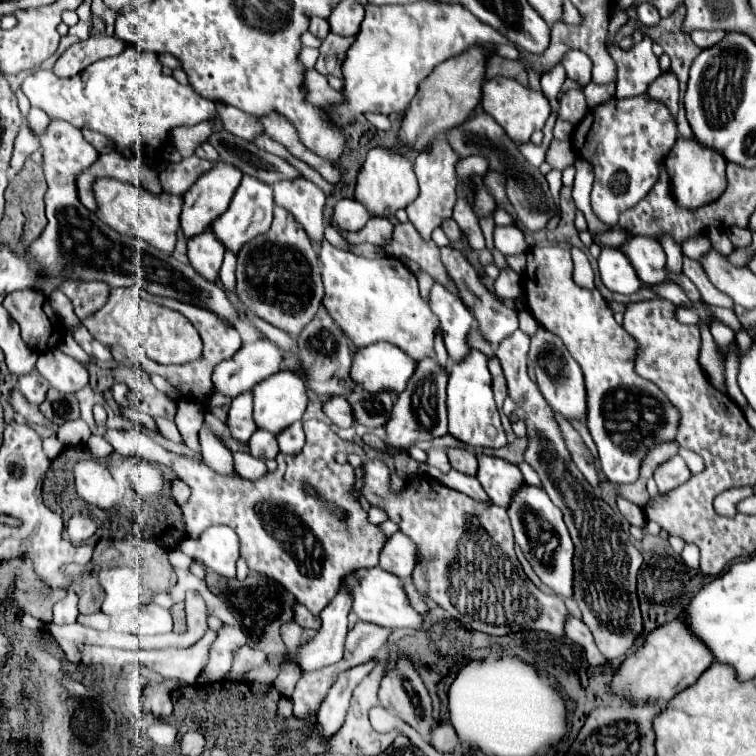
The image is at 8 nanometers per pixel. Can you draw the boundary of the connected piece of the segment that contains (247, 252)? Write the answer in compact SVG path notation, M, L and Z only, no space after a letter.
M275 206L269 232L247 242L237 254L237 292L249 312L269 324L299 334L323 300L321 270L305 230L285 208Z

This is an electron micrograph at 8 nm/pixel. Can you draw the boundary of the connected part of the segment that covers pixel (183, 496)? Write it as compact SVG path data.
M175 478L175 480L171 480L169 484L171 484L171 490L173 490L173 492L171 492L173 500L175 500L179 506L181 506L181 504L185 504L185 502L187 502L187 498L189 498L189 494L191 494L191 492L189 492L189 486L187 486L185 482L177 480L177 478Z

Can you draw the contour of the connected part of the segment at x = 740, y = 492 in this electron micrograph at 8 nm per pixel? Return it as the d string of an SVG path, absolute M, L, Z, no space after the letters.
M733 488L733 490L725 490L715 498L715 510L721 516L735 516L737 514L737 502L751 496L753 488Z

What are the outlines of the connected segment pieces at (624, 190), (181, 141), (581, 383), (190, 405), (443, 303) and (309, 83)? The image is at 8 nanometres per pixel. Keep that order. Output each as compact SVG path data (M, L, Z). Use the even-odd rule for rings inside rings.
M641 94L641 98L611 98L591 108L585 114L585 118L575 126L571 146L577 148L577 156L581 156L593 166L595 182L591 190L591 206L595 216L607 226L615 226L619 214L633 208L655 186L661 162L675 142L677 142L677 122L673 114L669 114L669 108L663 102L657 102L647 94Z
M205 120L205 122L197 124L197 126L175 128L171 132L171 142L181 152L181 156L187 158L187 156L193 154L193 150L195 150L197 144L201 144L201 142L205 142L209 138L211 130L213 130L213 122L211 120Z
M539 328L537 336L531 338L531 350L529 350L529 364L533 364L537 374L537 386L547 400L547 404L553 408L553 412L561 414L565 420L577 420L587 422L587 394L585 394L585 376L581 366L573 360L573 356L567 352L561 338L557 338L553 332Z
M181 400L179 402L179 410L175 416L175 424L185 440L185 444L197 454L201 456L201 446L199 446L199 428L201 428L201 418L203 418L205 408L199 406L197 402L189 402L189 400Z
M435 284L431 290L431 310L441 322L443 340L447 346L447 352L451 360L459 362L469 354L467 346L467 334L473 326L473 314L469 314L469 308L441 284Z
M307 70L303 84L305 84L305 94L307 94L309 104L325 108L325 106L335 104L335 102L339 102L343 98L341 92L333 90L327 84L327 78L323 74L319 74L317 70Z

